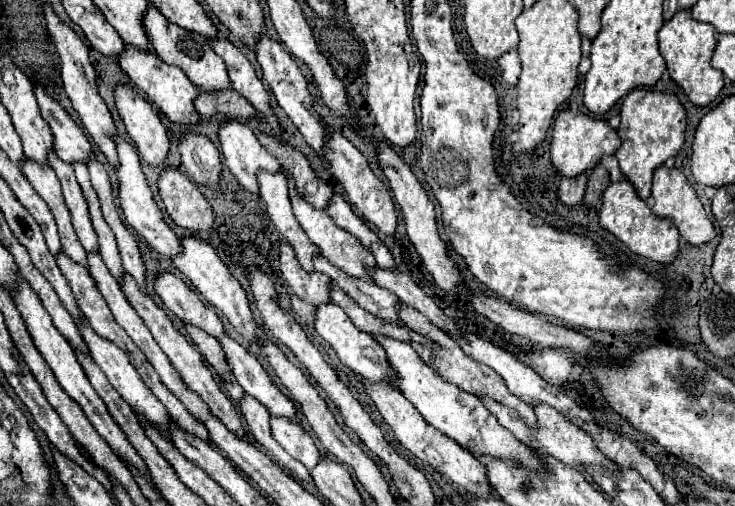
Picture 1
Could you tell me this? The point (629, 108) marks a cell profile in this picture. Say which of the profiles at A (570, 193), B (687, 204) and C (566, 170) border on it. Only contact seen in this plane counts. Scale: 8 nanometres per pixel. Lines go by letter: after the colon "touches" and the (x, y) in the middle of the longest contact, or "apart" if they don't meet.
A: apart
B: touches (652, 181)
C: touches (620, 141)

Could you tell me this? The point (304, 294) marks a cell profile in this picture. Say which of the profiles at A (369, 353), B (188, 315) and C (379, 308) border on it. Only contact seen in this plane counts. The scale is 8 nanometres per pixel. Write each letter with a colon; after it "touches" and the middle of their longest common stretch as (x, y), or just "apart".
A: touches (322, 303)
B: apart
C: touches (323, 273)

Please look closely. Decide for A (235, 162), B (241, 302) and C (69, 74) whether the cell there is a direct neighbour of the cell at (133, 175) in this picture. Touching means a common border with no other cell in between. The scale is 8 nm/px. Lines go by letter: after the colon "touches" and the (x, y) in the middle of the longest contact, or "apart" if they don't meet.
A: apart
B: touches (180, 248)
C: touches (115, 149)

